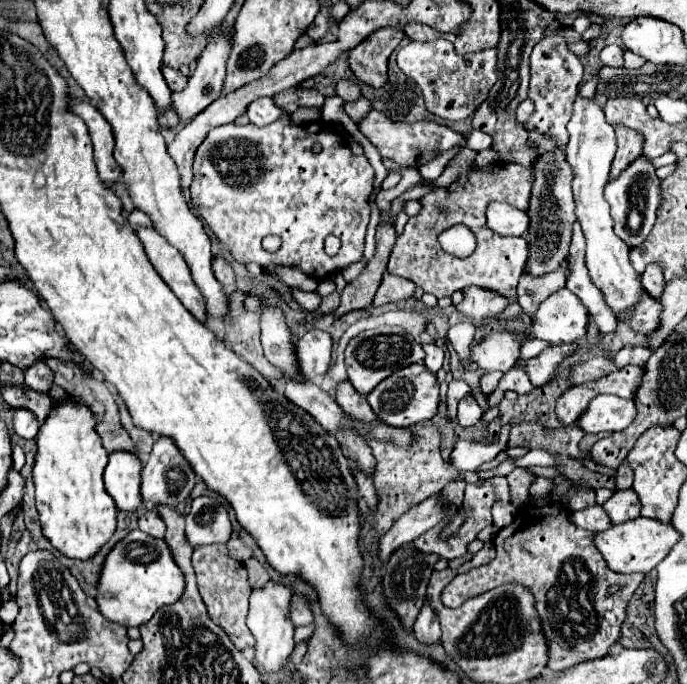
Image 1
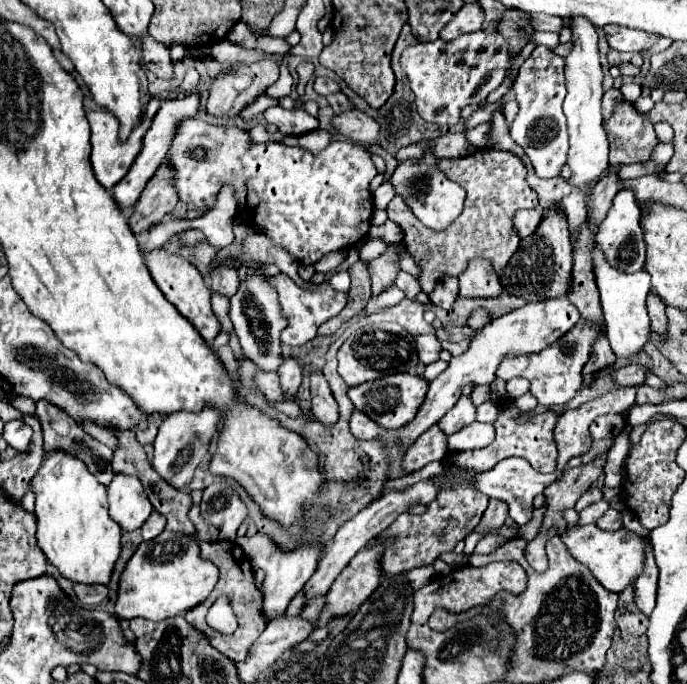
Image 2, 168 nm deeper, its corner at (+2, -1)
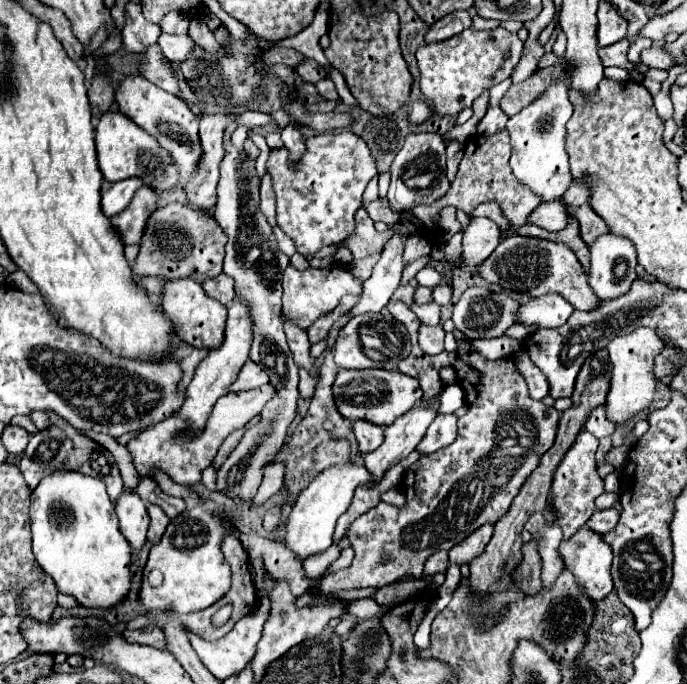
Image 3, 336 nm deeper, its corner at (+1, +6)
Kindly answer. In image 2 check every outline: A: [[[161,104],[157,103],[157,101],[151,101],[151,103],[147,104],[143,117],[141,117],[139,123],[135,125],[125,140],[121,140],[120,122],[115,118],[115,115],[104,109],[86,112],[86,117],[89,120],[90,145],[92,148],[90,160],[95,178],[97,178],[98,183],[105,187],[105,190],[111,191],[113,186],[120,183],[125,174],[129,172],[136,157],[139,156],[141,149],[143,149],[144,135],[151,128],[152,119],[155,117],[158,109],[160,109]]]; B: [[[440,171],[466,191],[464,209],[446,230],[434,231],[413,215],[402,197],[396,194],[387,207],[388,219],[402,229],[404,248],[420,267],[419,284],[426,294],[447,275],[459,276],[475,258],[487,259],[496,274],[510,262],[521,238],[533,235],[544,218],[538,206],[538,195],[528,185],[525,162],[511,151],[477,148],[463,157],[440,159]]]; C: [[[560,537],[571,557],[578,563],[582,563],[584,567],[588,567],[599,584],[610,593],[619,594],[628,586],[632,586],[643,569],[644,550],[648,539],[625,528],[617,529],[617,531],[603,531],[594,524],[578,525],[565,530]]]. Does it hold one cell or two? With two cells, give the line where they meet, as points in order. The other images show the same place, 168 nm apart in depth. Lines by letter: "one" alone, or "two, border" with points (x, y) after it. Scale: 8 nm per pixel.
A: one
B: two, border (537, 207), (520, 209), (512, 217), (514, 228), (520, 238)
C: one

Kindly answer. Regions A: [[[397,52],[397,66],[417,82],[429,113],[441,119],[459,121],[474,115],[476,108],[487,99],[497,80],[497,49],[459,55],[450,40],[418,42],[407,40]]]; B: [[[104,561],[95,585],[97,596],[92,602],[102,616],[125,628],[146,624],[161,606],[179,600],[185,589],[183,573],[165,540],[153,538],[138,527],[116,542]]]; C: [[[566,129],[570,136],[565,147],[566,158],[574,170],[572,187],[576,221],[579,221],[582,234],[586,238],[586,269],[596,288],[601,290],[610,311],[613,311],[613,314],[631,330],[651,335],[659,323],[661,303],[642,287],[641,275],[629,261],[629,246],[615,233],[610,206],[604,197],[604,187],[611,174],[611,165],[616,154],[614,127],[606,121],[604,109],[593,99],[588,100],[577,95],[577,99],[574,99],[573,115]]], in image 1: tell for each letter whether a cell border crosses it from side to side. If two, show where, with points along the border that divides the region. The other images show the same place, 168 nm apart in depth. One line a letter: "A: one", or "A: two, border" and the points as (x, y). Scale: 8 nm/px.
A: one
B: one
C: two, border (643, 288), (635, 303), (627, 311), (627, 314), (619, 318)

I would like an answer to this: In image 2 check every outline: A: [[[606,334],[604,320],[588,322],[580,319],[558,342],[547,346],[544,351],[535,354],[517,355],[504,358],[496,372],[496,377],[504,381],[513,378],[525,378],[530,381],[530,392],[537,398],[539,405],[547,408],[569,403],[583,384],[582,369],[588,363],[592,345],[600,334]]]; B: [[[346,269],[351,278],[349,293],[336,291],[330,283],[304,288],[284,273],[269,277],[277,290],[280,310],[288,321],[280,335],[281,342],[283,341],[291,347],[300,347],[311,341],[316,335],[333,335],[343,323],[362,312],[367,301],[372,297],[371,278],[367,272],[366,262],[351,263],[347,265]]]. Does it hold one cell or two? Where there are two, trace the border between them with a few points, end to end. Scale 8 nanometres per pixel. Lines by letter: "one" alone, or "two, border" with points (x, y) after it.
A: one
B: two, border (348, 293), (344, 306), (337, 314), (328, 318), (316, 330), (317, 334)

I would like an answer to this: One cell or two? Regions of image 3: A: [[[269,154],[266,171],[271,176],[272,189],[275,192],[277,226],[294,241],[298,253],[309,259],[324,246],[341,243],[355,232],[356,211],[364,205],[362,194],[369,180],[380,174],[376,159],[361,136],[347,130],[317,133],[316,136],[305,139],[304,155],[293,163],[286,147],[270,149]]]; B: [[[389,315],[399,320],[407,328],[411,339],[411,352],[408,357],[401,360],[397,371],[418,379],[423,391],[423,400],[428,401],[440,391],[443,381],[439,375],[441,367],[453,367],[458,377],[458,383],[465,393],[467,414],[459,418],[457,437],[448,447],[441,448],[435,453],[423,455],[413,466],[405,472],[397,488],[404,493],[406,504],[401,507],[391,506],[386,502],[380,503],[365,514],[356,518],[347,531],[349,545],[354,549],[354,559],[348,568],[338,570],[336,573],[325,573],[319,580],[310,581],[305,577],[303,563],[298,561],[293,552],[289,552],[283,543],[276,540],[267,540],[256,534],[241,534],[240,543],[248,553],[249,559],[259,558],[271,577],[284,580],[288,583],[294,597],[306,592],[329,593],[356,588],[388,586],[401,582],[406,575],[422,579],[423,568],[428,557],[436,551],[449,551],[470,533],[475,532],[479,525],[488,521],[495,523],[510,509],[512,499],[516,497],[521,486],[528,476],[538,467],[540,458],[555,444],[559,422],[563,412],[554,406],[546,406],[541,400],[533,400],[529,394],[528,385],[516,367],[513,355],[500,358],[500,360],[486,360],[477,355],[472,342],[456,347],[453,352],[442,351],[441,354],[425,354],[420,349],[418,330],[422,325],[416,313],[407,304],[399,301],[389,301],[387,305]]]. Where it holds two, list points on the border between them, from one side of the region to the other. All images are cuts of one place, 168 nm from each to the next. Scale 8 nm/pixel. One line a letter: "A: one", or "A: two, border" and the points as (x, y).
A: one
B: one

